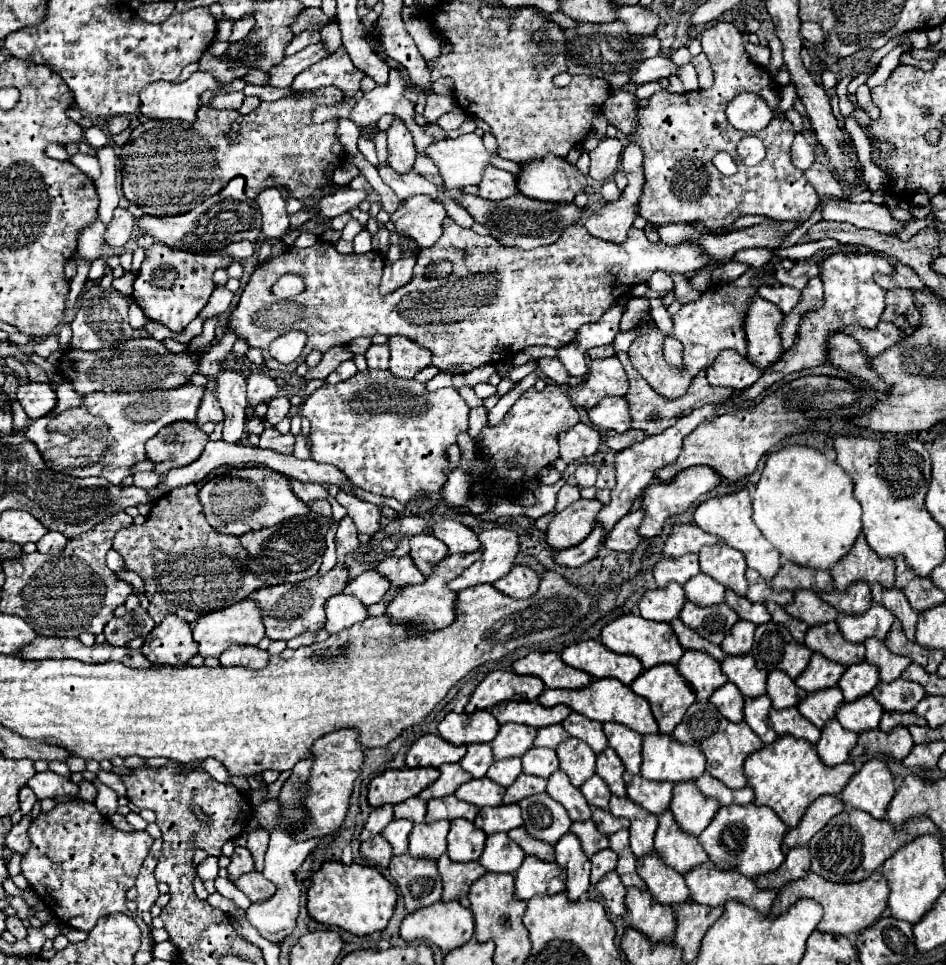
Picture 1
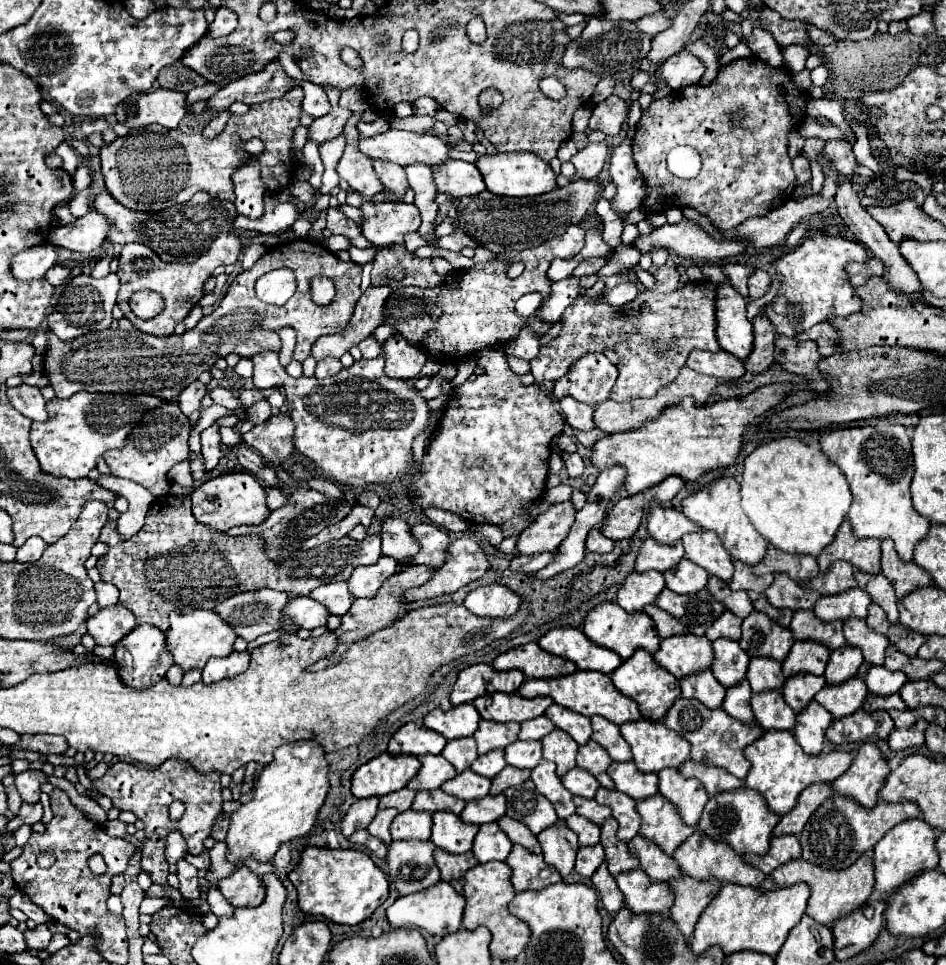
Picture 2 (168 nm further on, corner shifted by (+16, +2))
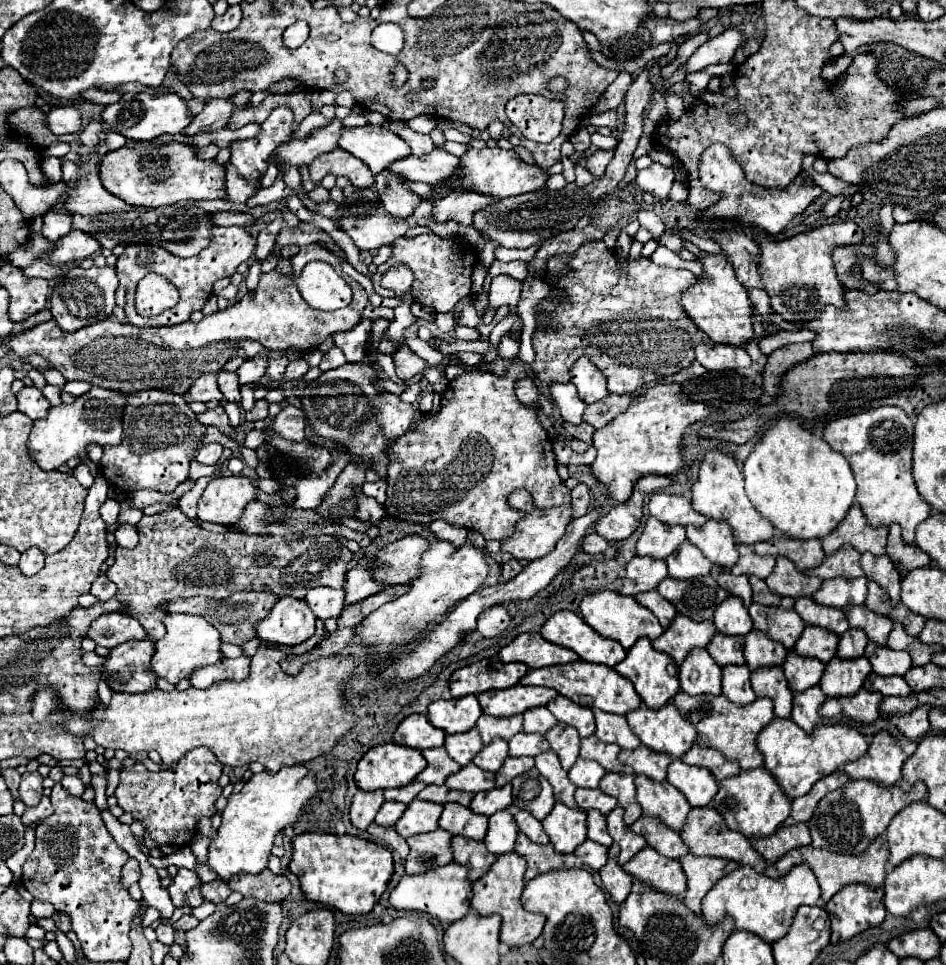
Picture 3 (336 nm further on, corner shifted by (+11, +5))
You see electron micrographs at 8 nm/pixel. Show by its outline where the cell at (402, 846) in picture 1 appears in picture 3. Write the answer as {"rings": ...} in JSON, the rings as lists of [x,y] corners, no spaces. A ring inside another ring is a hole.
{"rings":[[[385,801],[383,807],[379,809],[377,817],[375,817],[375,823],[381,825],[381,827],[393,827],[397,823],[397,819],[403,815],[407,805],[403,803],[395,803],[395,801]]]}

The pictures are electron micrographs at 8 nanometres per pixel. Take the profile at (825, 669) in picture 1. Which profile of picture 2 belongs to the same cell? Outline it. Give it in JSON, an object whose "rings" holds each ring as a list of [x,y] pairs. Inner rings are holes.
{"rings":[[[796,640],[788,658],[782,662],[782,672],[784,676],[792,676],[800,672],[822,676],[828,658],[830,658],[830,648],[826,644],[812,642],[812,640],[808,642]]]}

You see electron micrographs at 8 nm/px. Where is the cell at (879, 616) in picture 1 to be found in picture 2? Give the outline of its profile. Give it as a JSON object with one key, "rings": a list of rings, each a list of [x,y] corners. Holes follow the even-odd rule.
{"rings":[[[852,588],[836,596],[820,596],[814,612],[820,620],[832,622],[832,620],[846,620],[846,618],[866,618],[870,596],[862,588]]]}

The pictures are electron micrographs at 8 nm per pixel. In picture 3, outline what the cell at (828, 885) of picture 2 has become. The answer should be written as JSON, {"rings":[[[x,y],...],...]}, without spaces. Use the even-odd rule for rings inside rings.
{"rings":[[[885,835],[877,837],[869,847],[867,851],[859,853],[859,855],[839,855],[839,853],[829,853],[825,849],[815,849],[815,847],[799,847],[799,849],[793,849],[789,851],[783,859],[767,865],[765,869],[765,875],[767,877],[783,877],[787,875],[795,865],[809,865],[811,871],[815,873],[815,877],[819,879],[819,885],[821,885],[821,901],[827,903],[835,893],[839,893],[843,887],[851,885],[851,883],[861,883],[861,885],[867,885],[871,889],[879,889],[883,887],[883,881],[885,881],[885,867],[887,867],[887,839]]]}

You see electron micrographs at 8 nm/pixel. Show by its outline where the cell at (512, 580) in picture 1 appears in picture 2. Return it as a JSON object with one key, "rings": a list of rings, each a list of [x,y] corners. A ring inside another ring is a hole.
{"rings":[[[494,582],[494,584],[472,590],[466,596],[464,606],[476,616],[506,620],[518,612],[520,602],[522,600],[518,594],[514,594],[510,588]]]}

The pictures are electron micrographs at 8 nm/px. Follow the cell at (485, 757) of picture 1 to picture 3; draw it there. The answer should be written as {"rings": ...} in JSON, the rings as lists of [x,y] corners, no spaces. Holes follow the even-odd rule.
{"rings":[[[471,729],[467,733],[457,733],[457,735],[447,735],[445,739],[445,751],[461,765],[465,767],[467,763],[473,761],[473,757],[483,749],[483,741],[479,737],[477,729]]]}

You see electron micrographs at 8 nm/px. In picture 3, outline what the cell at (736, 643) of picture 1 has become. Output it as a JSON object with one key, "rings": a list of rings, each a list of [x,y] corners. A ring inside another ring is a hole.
{"rings":[[[727,597],[721,607],[717,607],[713,623],[723,635],[747,635],[753,629],[751,617],[737,597]]]}

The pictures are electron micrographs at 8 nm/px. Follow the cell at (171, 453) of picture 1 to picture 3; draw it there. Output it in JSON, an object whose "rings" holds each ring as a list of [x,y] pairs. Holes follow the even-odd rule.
{"rings":[[[149,389],[129,395],[129,403],[123,413],[123,441],[117,447],[103,447],[105,455],[101,459],[101,473],[103,477],[113,483],[113,487],[133,493],[137,489],[155,489],[161,493],[171,493],[179,483],[189,477],[189,461],[193,451],[197,449],[205,427],[197,421],[191,407],[185,403],[183,395],[163,389]]]}

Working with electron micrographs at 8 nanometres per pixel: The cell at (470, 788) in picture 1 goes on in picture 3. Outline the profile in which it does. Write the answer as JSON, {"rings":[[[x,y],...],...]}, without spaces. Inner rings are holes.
{"rings":[[[469,763],[459,773],[451,775],[445,781],[445,785],[451,789],[461,789],[461,791],[469,791],[469,793],[489,791],[495,787],[495,773],[483,771],[475,763]]]}

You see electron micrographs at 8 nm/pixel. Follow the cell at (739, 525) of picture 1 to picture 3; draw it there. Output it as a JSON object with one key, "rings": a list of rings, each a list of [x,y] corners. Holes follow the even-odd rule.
{"rings":[[[721,451],[707,453],[701,463],[699,479],[693,485],[693,509],[705,515],[707,519],[725,521],[731,527],[735,541],[741,545],[755,545],[759,541],[767,541],[773,537],[773,525],[757,513],[757,509],[751,505],[751,501],[745,495],[743,475],[739,465],[735,463],[733,457]]]}

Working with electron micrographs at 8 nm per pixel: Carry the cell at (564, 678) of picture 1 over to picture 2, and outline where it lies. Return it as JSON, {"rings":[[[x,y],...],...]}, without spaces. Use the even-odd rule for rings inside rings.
{"rings":[[[528,642],[522,646],[516,646],[504,654],[500,654],[494,664],[496,670],[510,670],[518,668],[528,678],[552,678],[552,676],[566,676],[576,670],[576,664],[554,656],[546,650],[542,650],[536,642]]]}

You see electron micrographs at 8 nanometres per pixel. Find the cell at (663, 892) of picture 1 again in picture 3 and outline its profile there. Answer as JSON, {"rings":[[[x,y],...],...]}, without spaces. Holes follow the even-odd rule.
{"rings":[[[639,817],[631,827],[631,831],[635,831],[637,835],[645,837],[647,845],[653,847],[659,855],[669,857],[669,859],[681,859],[683,855],[689,853],[689,849],[685,847],[685,843],[681,843],[679,833],[675,833],[669,827],[663,827],[663,823],[659,819],[647,819],[647,817]]]}

